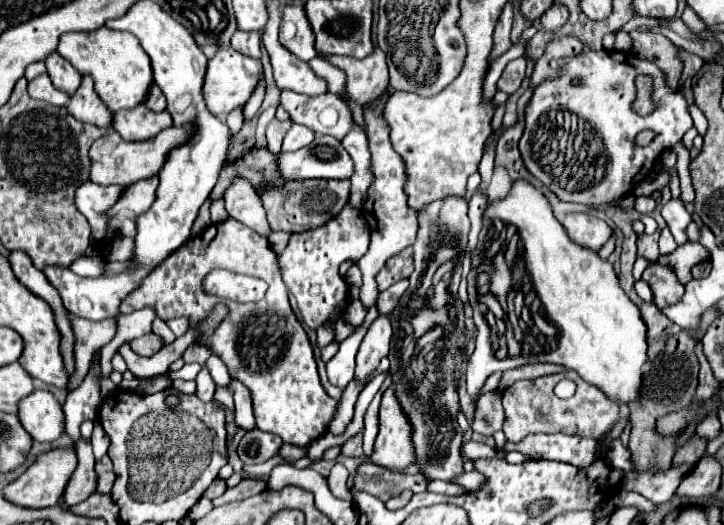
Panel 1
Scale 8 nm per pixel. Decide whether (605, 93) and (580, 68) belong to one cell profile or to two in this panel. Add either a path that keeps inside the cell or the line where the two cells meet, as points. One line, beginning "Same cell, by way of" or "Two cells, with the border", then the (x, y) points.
Same cell, by way of (599, 73)

